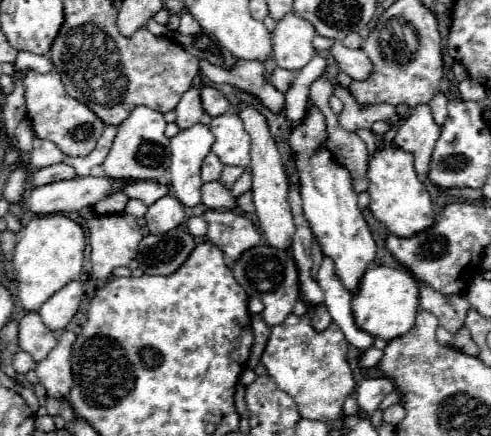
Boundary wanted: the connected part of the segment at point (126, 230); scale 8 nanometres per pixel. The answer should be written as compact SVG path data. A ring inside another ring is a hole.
M91 208L79 210L85 226L89 228L89 244L91 244L91 276L95 280L109 280L111 272L119 266L127 266L137 256L137 246L143 238L141 228L135 216L129 214L115 214L115 216L95 216Z

